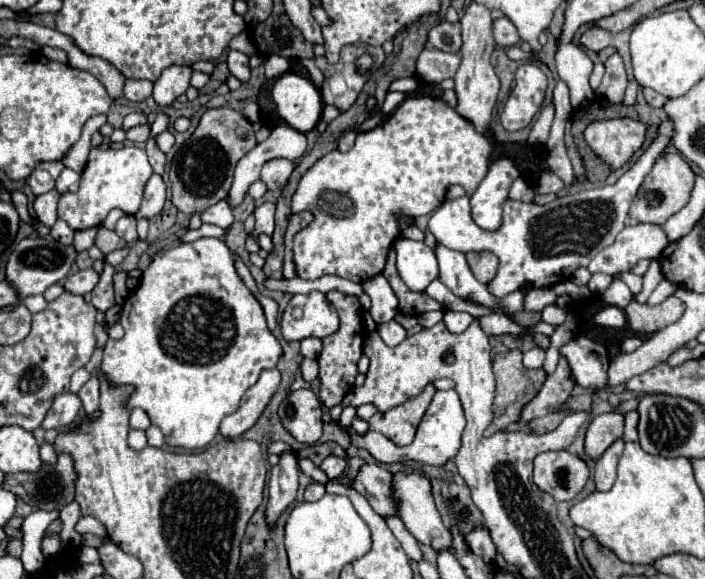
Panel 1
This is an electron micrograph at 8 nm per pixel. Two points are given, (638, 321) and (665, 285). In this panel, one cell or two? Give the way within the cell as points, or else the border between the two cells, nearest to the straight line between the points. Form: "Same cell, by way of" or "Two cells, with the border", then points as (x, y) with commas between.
Two cells, with the border (646, 303), (649, 306), (657, 306), (657, 304), (664, 302), (669, 296), (673, 295)

